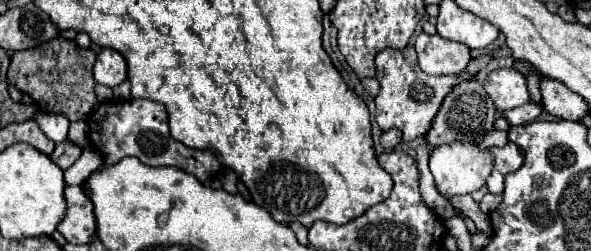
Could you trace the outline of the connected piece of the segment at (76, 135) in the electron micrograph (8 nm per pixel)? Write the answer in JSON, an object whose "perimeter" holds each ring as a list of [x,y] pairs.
{"perimeter":[[[85,121],[71,122],[67,139],[85,148],[89,143],[89,127]]]}

